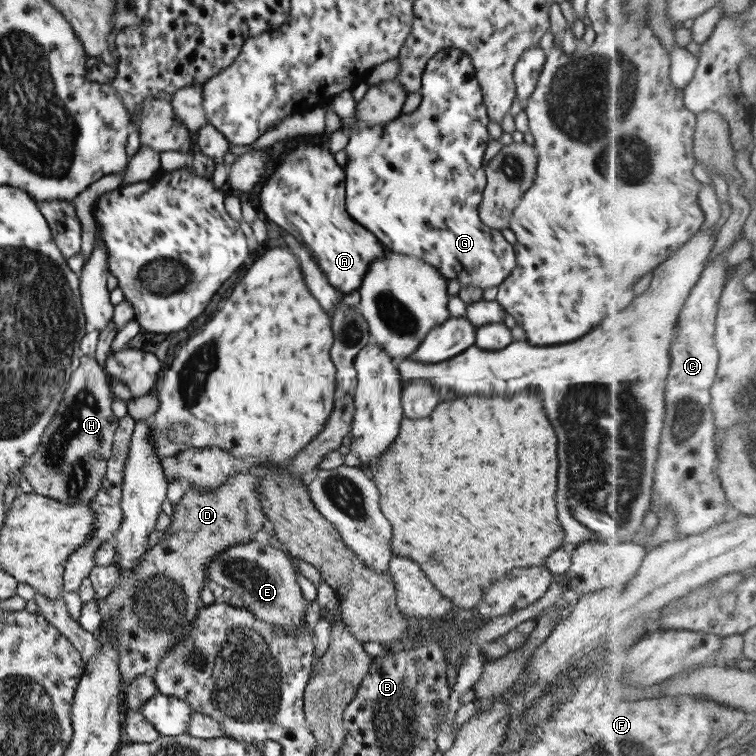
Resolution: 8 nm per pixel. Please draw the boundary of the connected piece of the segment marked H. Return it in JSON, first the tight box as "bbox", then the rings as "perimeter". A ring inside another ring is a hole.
{"bbox":[21,355,118,505],"perimeter":[[[81,355],[63,398],[45,426],[35,452],[21,466],[21,476],[41,496],[74,505],[89,502],[99,490],[118,418],[111,413],[110,379],[95,357]]]}

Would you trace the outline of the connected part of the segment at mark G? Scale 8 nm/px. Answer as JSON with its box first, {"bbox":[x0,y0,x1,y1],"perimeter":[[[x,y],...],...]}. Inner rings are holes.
{"bbox":[342,48,515,289],"perimeter":[[[449,48],[437,52],[437,55],[426,63],[420,82],[421,103],[415,108],[414,112],[410,114],[401,113],[394,120],[383,124],[371,125],[370,127],[353,127],[351,129],[347,144],[342,149],[347,157],[347,164],[343,167],[345,210],[351,220],[371,232],[385,249],[423,259],[425,263],[435,267],[445,279],[456,279],[460,287],[474,286],[484,289],[497,286],[515,267],[515,254],[513,254],[512,244],[505,241],[499,231],[485,226],[478,217],[478,204],[486,184],[484,167],[481,161],[483,161],[483,153],[489,138],[487,135],[488,117],[482,102],[480,87],[474,78],[474,69],[470,59],[461,50]]]}

